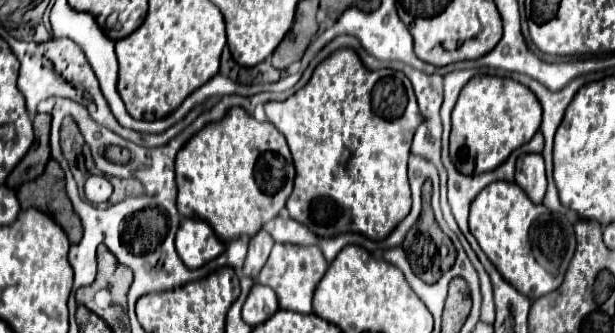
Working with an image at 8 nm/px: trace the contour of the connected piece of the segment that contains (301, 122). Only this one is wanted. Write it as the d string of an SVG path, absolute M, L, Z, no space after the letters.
M335 50L313 72L305 88L283 102L265 104L267 120L287 138L295 162L295 186L287 200L293 220L309 226L317 236L359 232L371 240L383 240L411 210L407 160L413 134L421 122L413 86L397 70L367 70L355 50Z

